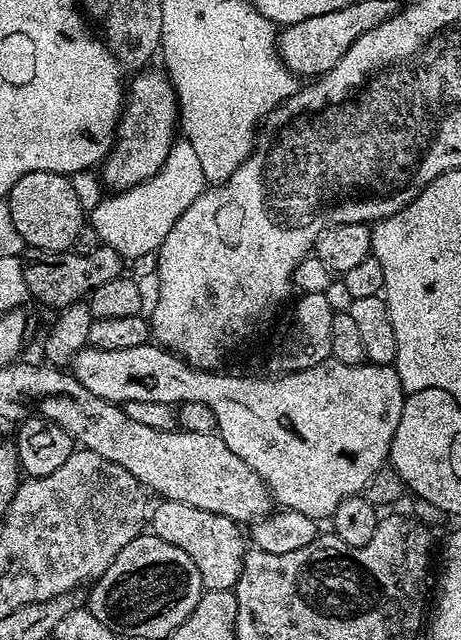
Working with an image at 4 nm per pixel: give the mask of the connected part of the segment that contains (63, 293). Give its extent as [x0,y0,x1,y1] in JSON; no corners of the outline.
[24,246,125,310]

